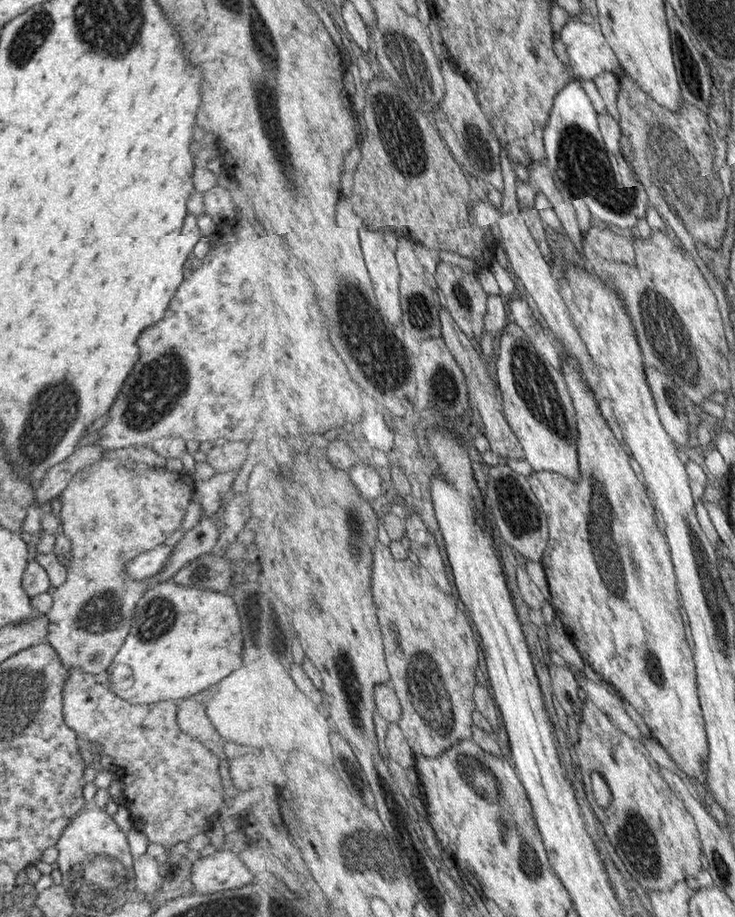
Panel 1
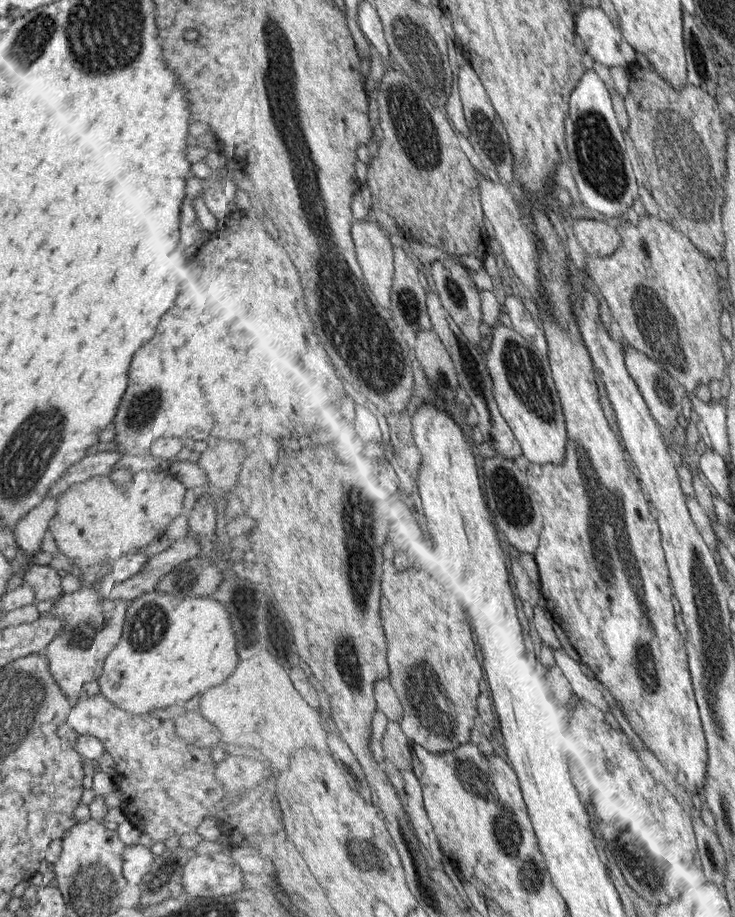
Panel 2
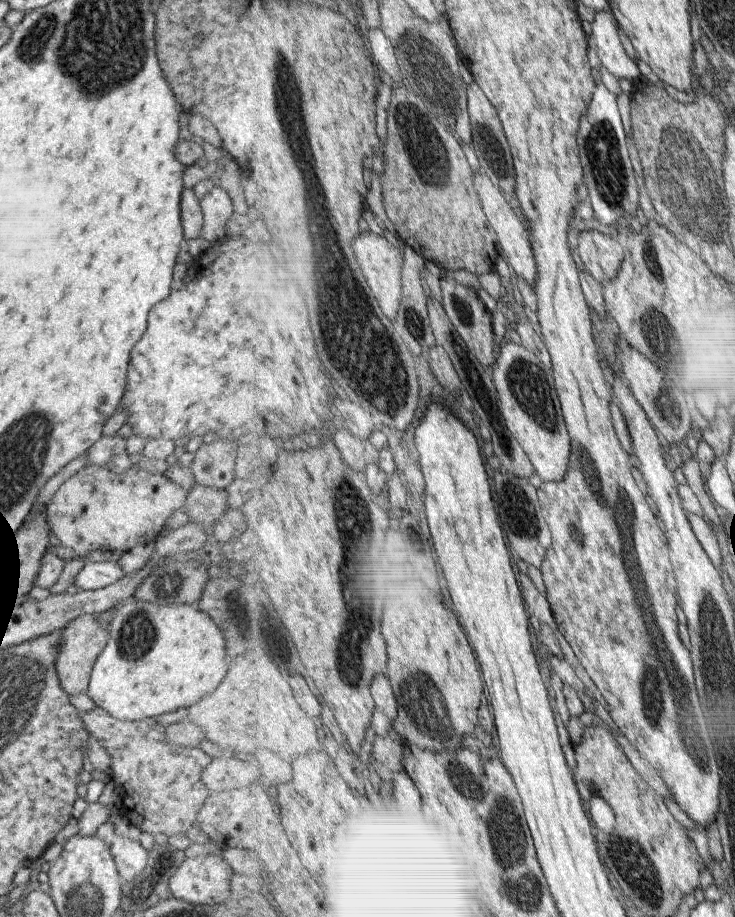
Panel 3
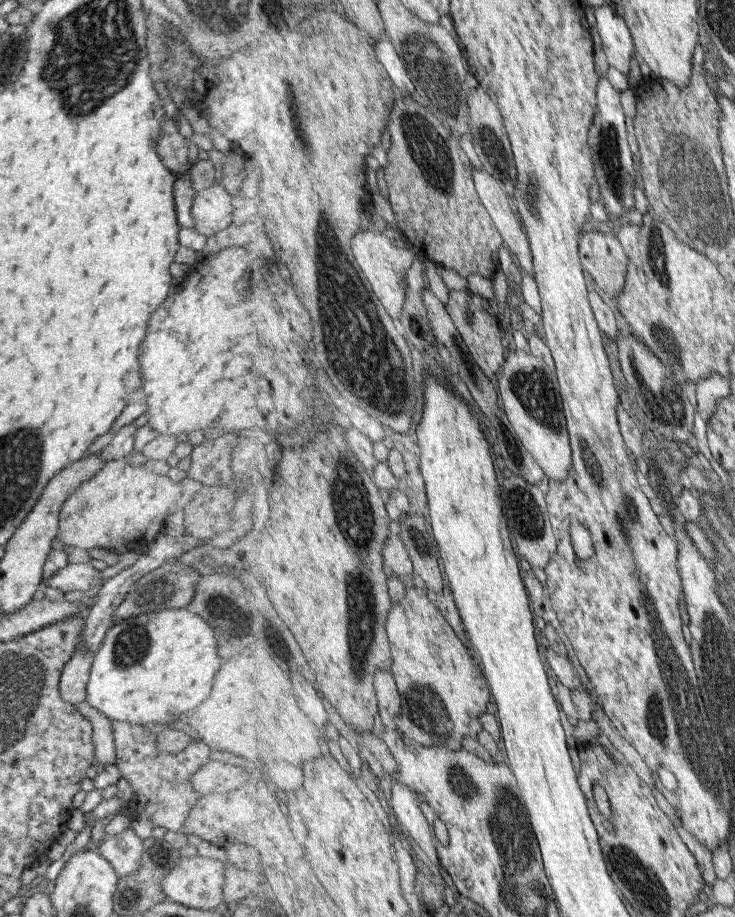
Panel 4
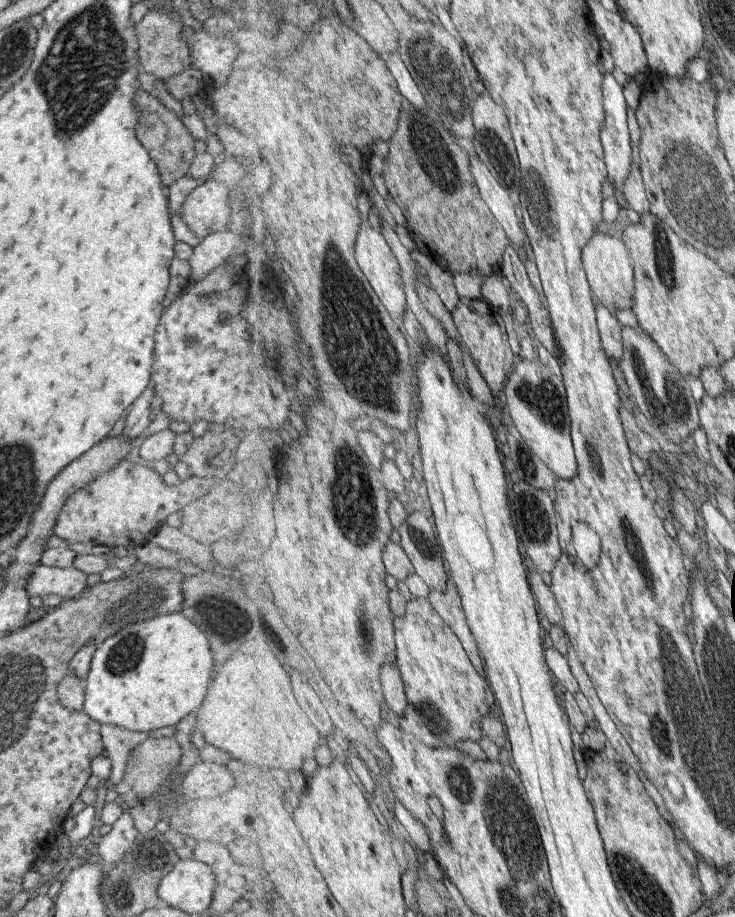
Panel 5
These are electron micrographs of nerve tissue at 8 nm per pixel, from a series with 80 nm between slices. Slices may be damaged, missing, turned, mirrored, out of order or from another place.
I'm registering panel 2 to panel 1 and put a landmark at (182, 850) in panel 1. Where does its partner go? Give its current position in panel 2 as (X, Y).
(179, 850)

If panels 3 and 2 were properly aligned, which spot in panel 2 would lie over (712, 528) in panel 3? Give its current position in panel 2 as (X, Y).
(710, 516)

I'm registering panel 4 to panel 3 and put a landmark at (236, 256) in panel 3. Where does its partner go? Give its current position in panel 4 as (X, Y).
(236, 256)

